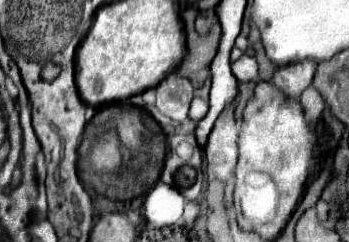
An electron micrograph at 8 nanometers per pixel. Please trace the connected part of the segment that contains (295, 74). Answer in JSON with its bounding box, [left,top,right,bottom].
[272,61,316,99]

